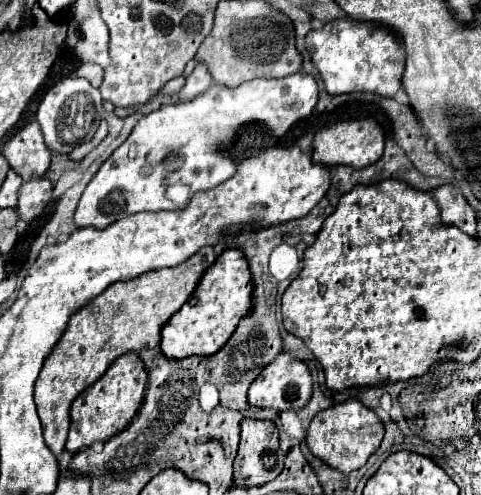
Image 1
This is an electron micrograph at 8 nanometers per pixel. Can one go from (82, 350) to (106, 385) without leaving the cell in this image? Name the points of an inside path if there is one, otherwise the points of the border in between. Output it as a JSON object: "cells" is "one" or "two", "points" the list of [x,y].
{"cells":"two","points":[[65,449],[71,421],[70,409],[74,399],[96,383],[118,357],[131,352],[139,353]]}

